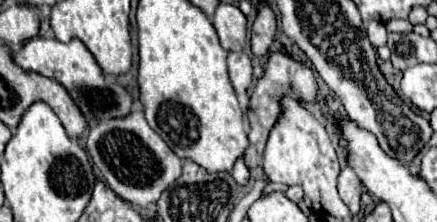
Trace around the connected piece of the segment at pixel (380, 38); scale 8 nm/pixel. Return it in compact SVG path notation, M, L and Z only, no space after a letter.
M371 21L367 25L367 37L369 37L369 41L371 41L373 47L385 45L387 43L387 29L385 29L385 25L379 23L379 21Z

